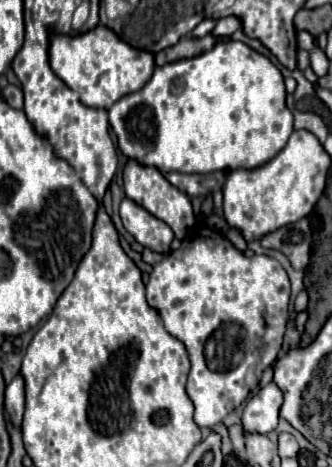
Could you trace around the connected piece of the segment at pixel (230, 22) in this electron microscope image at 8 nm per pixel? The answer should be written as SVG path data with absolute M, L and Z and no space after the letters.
M234 16L220 18L220 20L216 22L216 28L212 30L212 36L216 36L216 38L226 38L226 36L230 36L234 30L238 30L238 28L240 28L240 20L236 20Z

